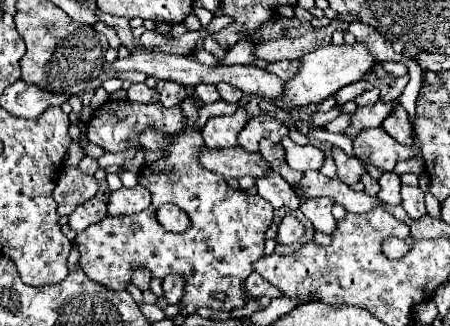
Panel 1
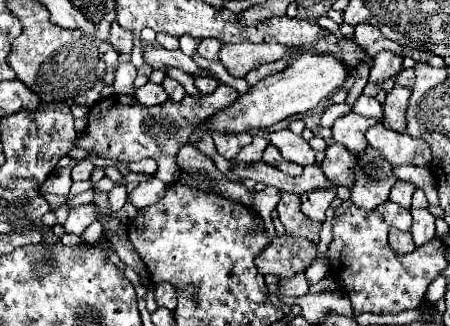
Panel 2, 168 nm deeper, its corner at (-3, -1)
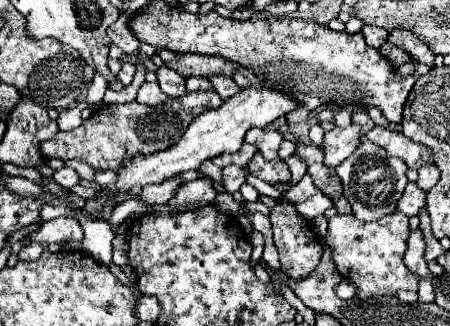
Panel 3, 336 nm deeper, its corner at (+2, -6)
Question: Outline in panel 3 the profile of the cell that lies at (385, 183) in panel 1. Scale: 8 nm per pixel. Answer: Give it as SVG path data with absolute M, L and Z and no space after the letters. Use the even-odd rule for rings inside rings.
M409 183L397 203L397 209L403 211L407 217L413 217L419 213L423 205L425 205L425 193L415 183Z

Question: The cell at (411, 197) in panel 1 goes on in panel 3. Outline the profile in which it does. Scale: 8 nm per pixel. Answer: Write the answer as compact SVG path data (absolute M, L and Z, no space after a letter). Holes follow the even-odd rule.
M415 229L409 233L409 241L407 241L407 251L405 251L405 263L407 267L419 275L419 277L433 277L431 271L427 269L427 261L425 261L425 239L423 239L423 231Z

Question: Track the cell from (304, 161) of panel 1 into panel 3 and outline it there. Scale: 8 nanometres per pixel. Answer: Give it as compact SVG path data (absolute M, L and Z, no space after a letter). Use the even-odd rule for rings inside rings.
M251 129L251 131L245 135L245 141L251 143L251 145L255 145L265 159L271 159L271 161L279 159L277 151L279 151L279 147L281 147L281 143L283 143L283 135L281 135L279 131Z

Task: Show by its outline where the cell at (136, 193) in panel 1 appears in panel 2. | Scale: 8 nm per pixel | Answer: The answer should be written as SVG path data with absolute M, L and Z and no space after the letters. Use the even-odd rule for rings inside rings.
M156 176L150 178L148 182L140 182L134 192L128 196L128 200L136 206L136 208L146 208L146 206L152 206L156 204L158 200L164 198L166 194L166 188L168 184L164 184L162 180L158 180Z

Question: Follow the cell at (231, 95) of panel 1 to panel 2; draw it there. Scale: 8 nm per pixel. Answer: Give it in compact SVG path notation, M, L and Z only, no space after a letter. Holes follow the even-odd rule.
M220 84L212 94L204 98L186 96L182 102L164 102L158 106L142 106L134 96L112 94L108 98L100 98L88 112L88 126L76 138L76 148L88 150L100 158L108 158L114 162L134 162L144 158L154 158L158 162L158 172L154 174L166 184L178 182L180 168L176 164L178 150L188 142L190 130L206 122L218 110L228 108L238 98L238 92L232 86Z

